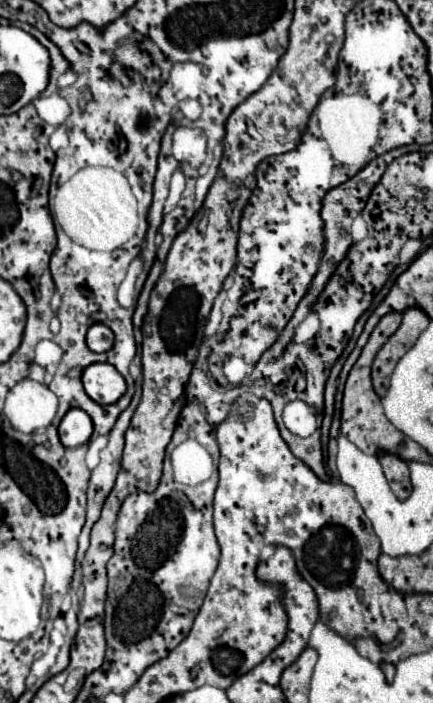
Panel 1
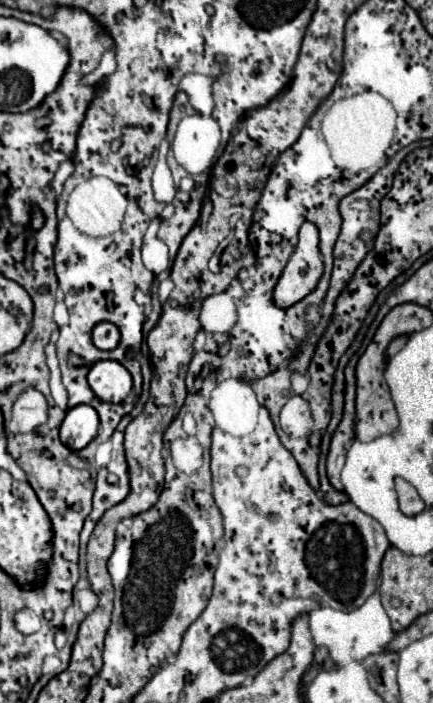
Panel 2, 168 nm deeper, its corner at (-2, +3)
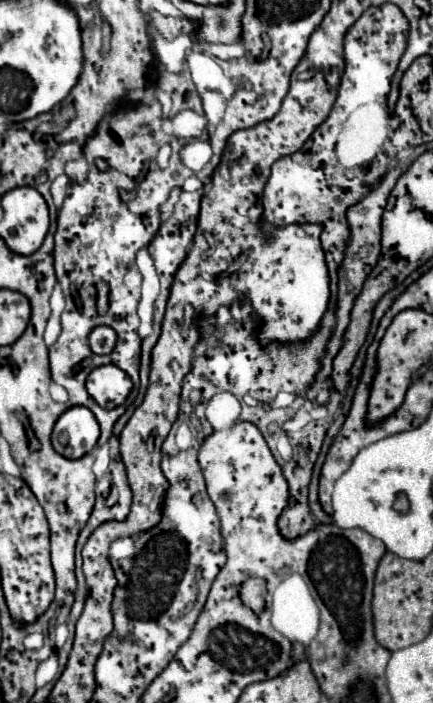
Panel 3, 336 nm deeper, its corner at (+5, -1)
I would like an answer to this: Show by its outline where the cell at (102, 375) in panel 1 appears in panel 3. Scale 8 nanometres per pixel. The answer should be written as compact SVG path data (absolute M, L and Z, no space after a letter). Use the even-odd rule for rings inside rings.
M114 364L98 366L88 374L86 390L102 408L116 408L130 394L132 380Z

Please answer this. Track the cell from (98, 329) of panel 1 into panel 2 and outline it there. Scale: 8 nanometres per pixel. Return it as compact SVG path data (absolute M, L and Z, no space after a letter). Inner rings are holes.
M99 322L93 328L93 344L99 350L113 350L119 344L119 338L121 338L119 328L111 322Z

